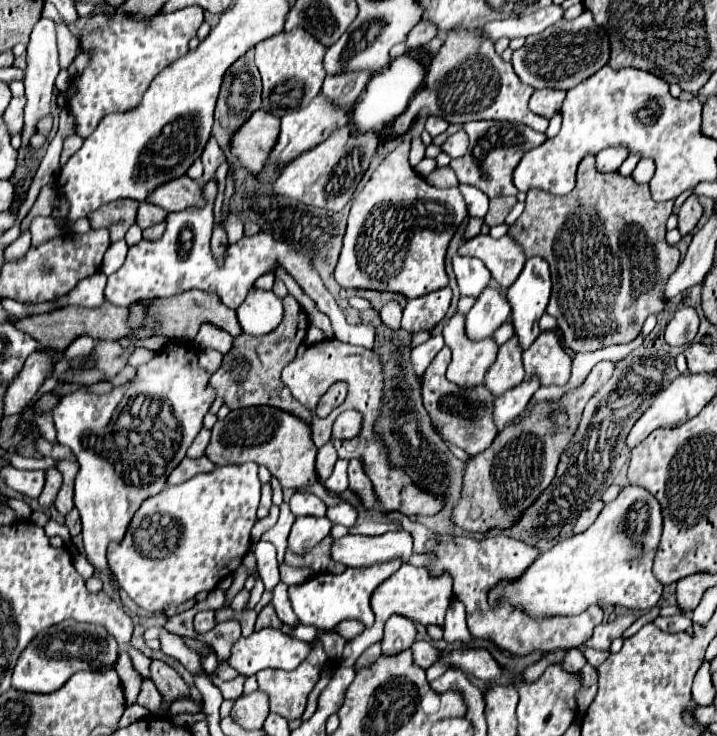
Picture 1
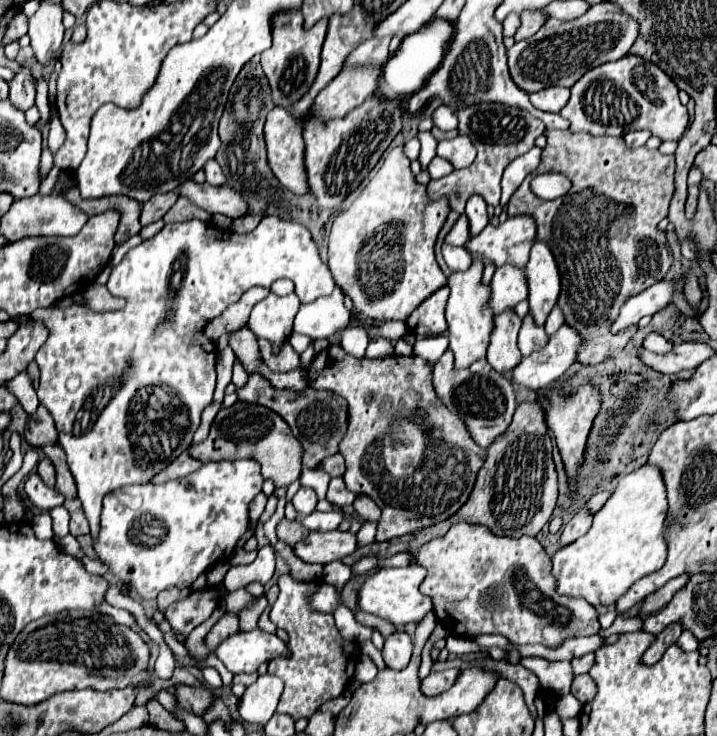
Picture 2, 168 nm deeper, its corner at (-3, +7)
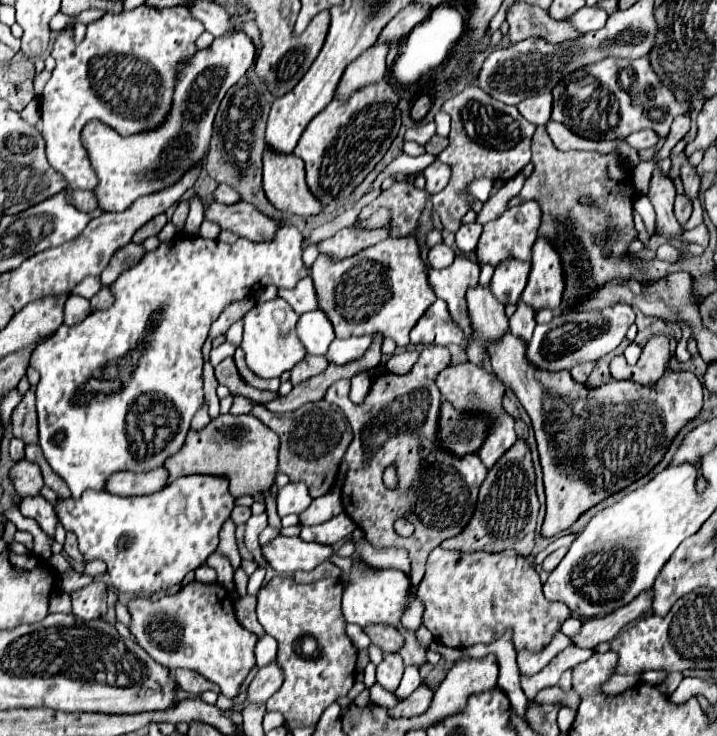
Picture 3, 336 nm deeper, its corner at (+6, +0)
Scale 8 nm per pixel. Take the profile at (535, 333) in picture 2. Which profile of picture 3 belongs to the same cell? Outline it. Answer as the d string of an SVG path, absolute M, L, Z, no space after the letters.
M518 301L516 313L510 317L510 333L514 337L522 339L524 343L530 343L530 337L532 337L534 327L536 327L534 311L530 311L526 305L522 305L522 301Z

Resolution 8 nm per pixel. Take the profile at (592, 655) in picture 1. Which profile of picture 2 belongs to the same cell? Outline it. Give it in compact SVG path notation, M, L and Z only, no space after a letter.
M589 652L589 654L581 656L581 658L571 660L571 664L573 664L573 674L587 674L589 668L593 666L593 658L595 658L595 656Z

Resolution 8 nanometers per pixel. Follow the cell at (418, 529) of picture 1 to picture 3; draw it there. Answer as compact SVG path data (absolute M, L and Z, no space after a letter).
M436 547L430 555L428 555L428 561L426 561L426 573L424 573L424 579L420 581L420 585L416 587L416 597L422 601L424 605L424 625L430 629L430 633L434 635L434 639L446 647L456 647L456 649L466 649L466 647L472 647L476 643L492 643L496 639L500 639L504 635L504 631L512 631L512 643L516 647L516 651L532 651L532 653L538 653L542 651L554 637L556 631L560 631L562 623L570 617L570 609L566 605L562 605L560 601L548 601L542 593L542 581L540 581L540 575L536 571L536 567L524 559L518 551L514 549L506 549L506 551L500 551L500 553L486 553L486 551L474 551L474 553L464 553L464 551L448 551L448 549L442 549L442 547Z

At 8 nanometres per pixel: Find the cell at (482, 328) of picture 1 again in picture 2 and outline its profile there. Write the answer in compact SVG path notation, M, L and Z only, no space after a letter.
M499 266L491 280L491 300L489 308L499 314L507 308L515 308L527 298L527 278L525 270L517 266Z

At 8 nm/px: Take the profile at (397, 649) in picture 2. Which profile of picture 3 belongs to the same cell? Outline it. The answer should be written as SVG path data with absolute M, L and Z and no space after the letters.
M384 653L382 663L376 667L376 681L388 691L396 691L402 673L404 673L404 663L400 653Z

